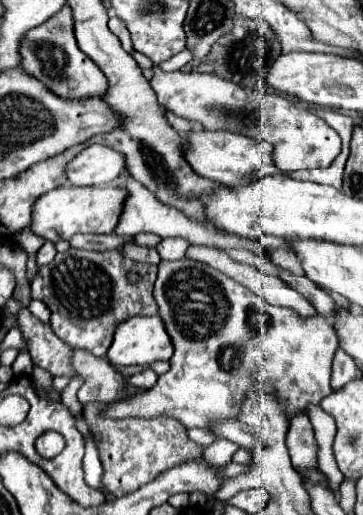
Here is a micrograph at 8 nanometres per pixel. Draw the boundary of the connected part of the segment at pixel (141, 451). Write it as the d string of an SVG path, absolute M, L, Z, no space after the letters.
M86 403L84 417L98 435L98 451L104 465L104 485L116 495L128 495L138 487L154 481L164 471L188 461L200 461L204 449L196 445L182 423L166 423L166 419L104 419L100 417L102 403Z

